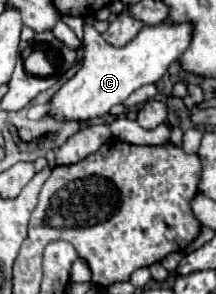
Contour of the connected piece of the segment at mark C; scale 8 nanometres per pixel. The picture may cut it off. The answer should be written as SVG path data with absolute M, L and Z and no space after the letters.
M84 18L84 44L86 44L86 48L84 48L82 68L76 72L74 78L70 78L56 92L56 96L52 98L50 114L54 118L60 118L60 120L92 120L92 118L104 116L106 112L110 112L110 108L114 104L122 104L140 86L158 82L168 72L170 64L178 62L180 56L188 50L192 36L194 36L194 24L192 22L160 22L158 26L144 26L134 40L130 40L126 46L116 48L102 38L102 34L88 22L88 18Z

